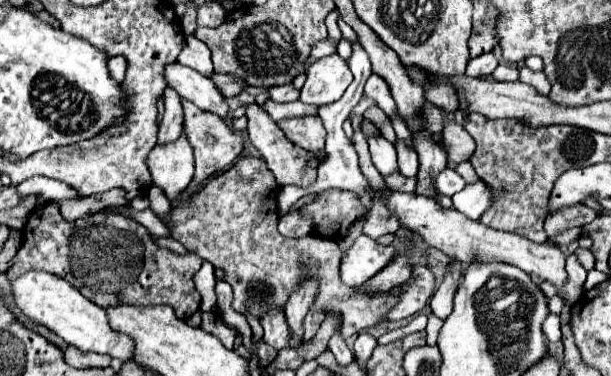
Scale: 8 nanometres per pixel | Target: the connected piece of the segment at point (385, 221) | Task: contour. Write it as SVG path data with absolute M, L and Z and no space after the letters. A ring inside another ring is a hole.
M355 115L353 119L353 137L351 137L351 143L359 155L359 165L361 165L361 171L363 175L367 177L369 185L375 189L375 197L373 197L373 207L371 207L371 215L363 227L363 233L369 235L371 239L377 239L385 233L395 233L401 223L399 223L399 217L395 215L395 211L391 211L387 205L385 205L385 195L387 195L387 187L383 183L383 177L379 177L379 171L373 167L371 163L371 155L369 155L369 147L367 147L367 141L363 137L363 131L359 129L361 123L363 123L363 115Z

